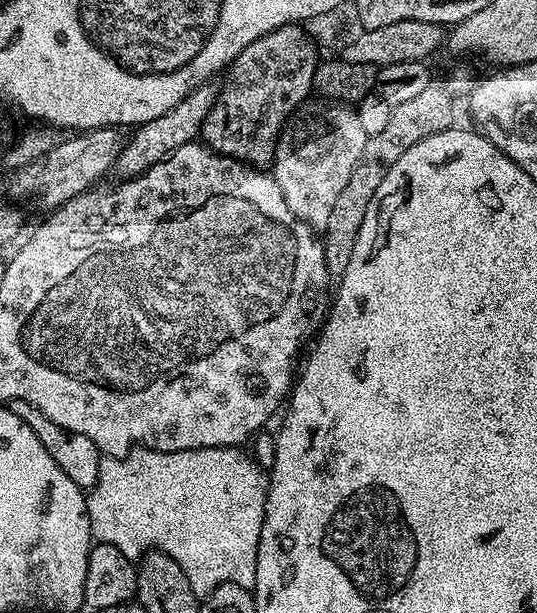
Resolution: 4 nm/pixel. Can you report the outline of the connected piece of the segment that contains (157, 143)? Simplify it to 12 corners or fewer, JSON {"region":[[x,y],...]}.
{"region":[[196,87],[172,112],[137,127],[116,163],[144,174],[201,135],[220,90]]}

